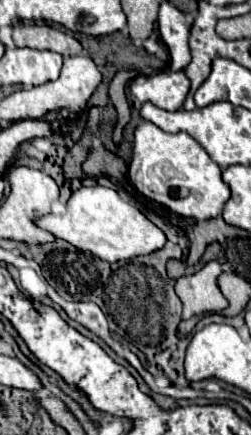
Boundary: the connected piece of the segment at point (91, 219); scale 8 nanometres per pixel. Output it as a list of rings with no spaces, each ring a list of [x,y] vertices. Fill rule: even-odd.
[[[101,185],[77,189],[69,197],[67,211],[63,215],[45,215],[37,219],[37,225],[53,233],[57,239],[63,239],[77,249],[89,251],[109,263],[137,255],[149,255],[161,249],[167,241],[165,233],[155,223],[151,223],[133,203],[125,201],[117,191]]]

